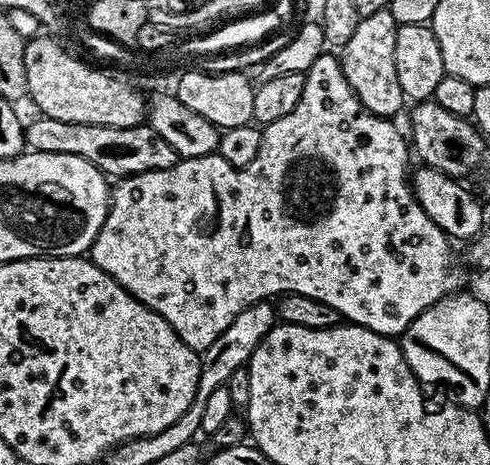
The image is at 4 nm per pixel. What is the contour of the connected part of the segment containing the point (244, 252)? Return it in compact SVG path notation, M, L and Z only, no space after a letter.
M323 53L318 56L317 60L310 65L304 77L302 85L302 97L298 101L298 105L294 105L294 110L286 117L278 117L278 121L267 124L262 131L262 149L258 149L258 157L254 157L254 161L250 161L250 165L245 167L235 167L230 165L223 159L219 153L215 155L207 155L206 157L194 157L193 159L180 159L170 169L162 169L161 171L151 171L150 173L138 173L137 175L129 175L121 178L120 183L111 188L110 202L108 205L108 216L102 225L102 229L98 233L98 237L94 241L90 252L90 258L93 263L97 263L99 267L106 273L110 273L110 277L114 277L114 281L118 281L118 285L122 285L122 289L126 289L138 301L142 301L142 305L146 305L150 309L154 309L154 313L158 313L167 321L174 329L174 333L178 333L178 337L182 341L186 341L186 345L190 345L190 349L197 353L202 353L210 345L214 345L214 341L218 341L218 337L226 329L226 325L230 325L234 321L234 317L238 317L238 313L242 313L247 307L253 307L256 303L263 303L271 300L271 295L275 297L283 296L285 293L294 295L305 295L306 297L314 297L314 301L326 301L326 305L334 305L334 309L349 324L357 327L369 327L374 333L386 335L389 337L399 337L404 334L404 330L414 321L414 317L418 317L418 313L422 313L430 305L434 305L440 299L444 299L447 295L453 294L464 283L464 271L460 267L456 267L456 263L452 260L453 240L438 227L430 219L426 213L426 209L422 207L416 199L416 194L412 192L412 184L410 182L410 166L408 167L408 151L410 155L410 147L400 136L400 131L395 127L391 118L383 115L375 115L370 113L362 105L362 101L358 101L358 97L354 93L354 89L350 89L350 81L346 81L346 77L342 73L342 65L339 58L332 53Z

